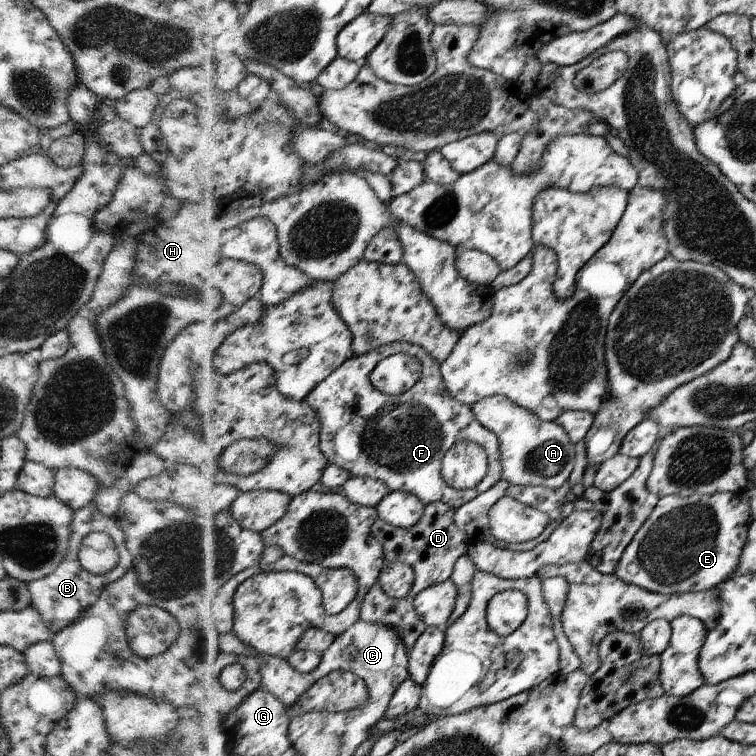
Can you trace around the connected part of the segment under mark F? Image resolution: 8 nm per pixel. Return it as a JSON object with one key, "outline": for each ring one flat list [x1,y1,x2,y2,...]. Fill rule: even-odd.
{"outline":[[395,342,372,350,371,353,358,356,354,355,330,378,322,382,315,392,308,397,307,402,318,414,322,416,324,428,322,429,322,446,324,454,332,463,339,464,349,470,354,477,370,477,383,480,390,487,391,492,406,491,416,494,424,502,445,502,453,509,459,509,468,501,486,493,502,478,502,446,498,435,488,430,479,419,475,417,471,405,452,398,448,384,444,380,443,362,434,358,426,348,420,345,405,342],[406,353,423,360,424,370,420,382,412,390,401,395,389,395,378,390,371,376,378,366,388,364,395,354],[461,440,469,440,482,445,487,454,488,470,482,482,474,488,458,490,452,488,443,477,443,464,446,454,452,450,452,446]]}

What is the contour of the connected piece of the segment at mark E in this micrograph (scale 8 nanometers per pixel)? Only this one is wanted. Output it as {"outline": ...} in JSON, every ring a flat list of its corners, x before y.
{"outline":[[746,490,692,497,685,497,683,494,659,497,650,516,624,549,614,574,628,584,660,594,699,593,714,589,735,574,746,548,753,520,750,495]]}

